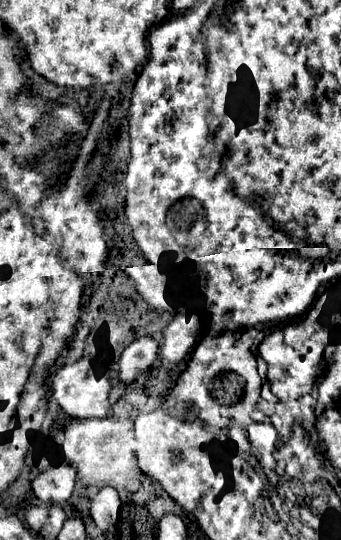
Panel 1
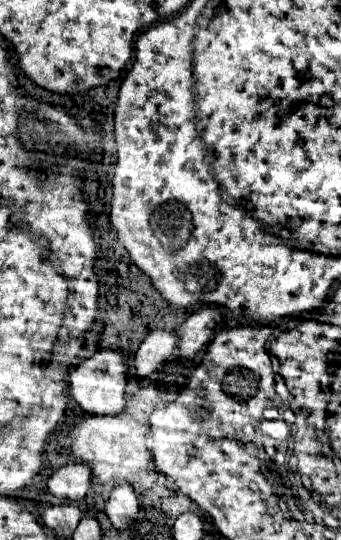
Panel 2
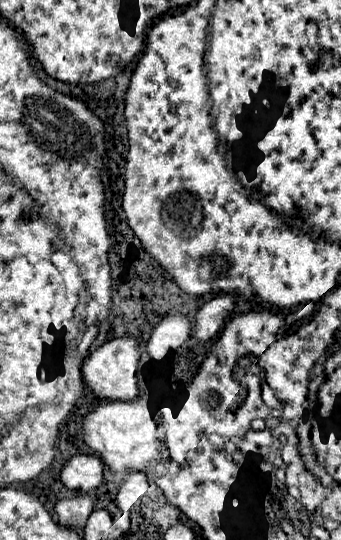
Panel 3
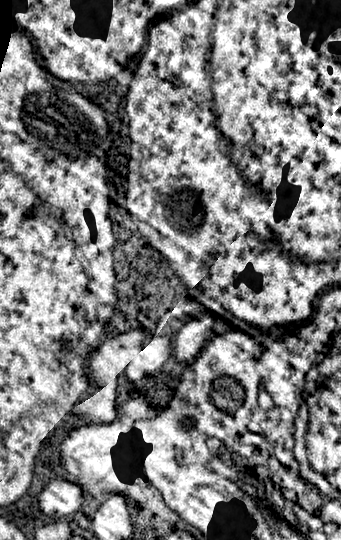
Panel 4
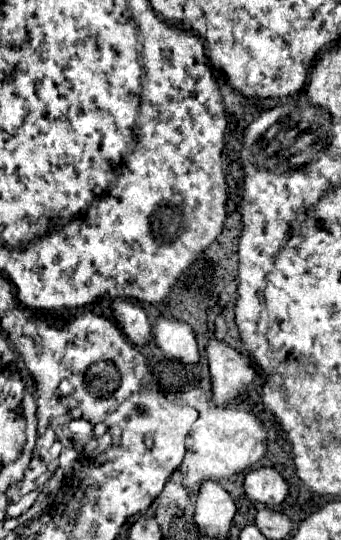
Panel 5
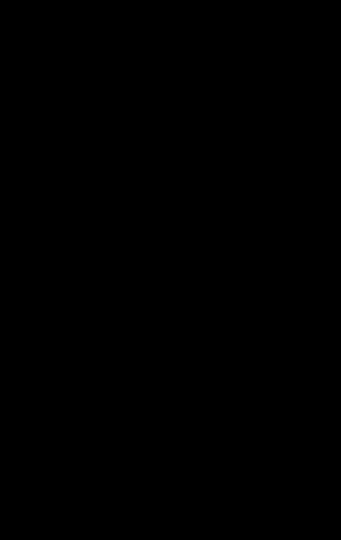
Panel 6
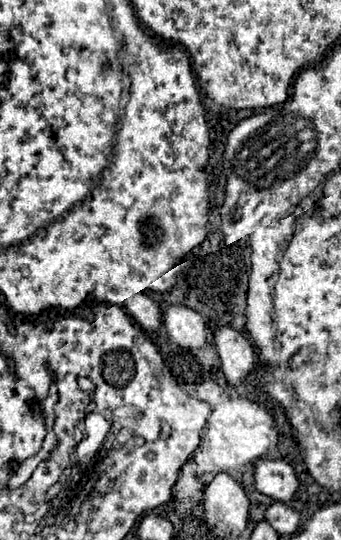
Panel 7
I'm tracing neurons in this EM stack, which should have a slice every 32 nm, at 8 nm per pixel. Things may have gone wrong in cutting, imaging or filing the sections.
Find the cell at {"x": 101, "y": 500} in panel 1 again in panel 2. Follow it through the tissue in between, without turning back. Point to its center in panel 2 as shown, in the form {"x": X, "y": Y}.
{"x": 121, "y": 507}

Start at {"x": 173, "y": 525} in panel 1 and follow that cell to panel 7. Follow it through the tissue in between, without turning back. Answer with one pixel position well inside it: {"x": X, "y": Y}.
{"x": 154, "y": 529}

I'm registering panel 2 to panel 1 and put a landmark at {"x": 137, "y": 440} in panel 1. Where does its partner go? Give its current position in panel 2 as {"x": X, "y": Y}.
{"x": 151, "y": 437}

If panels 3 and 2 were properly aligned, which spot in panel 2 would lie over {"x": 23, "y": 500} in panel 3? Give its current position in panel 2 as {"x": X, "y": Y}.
{"x": 12, "y": 510}

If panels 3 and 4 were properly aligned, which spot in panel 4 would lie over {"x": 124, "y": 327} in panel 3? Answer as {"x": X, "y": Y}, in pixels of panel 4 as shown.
{"x": 126, "y": 323}

